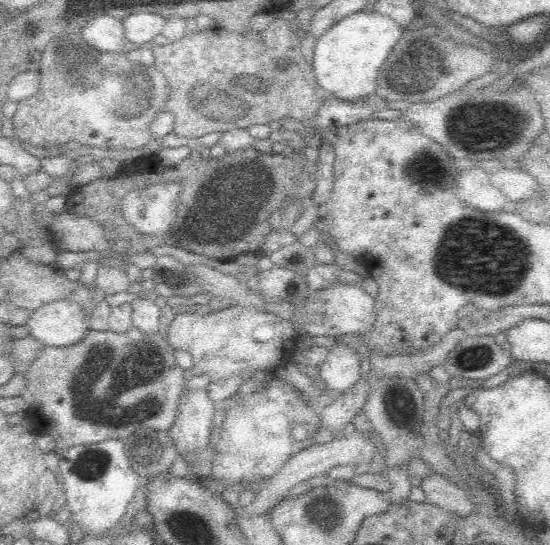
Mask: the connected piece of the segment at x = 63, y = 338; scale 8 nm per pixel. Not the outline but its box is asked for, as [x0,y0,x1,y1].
[26,299,88,346]

